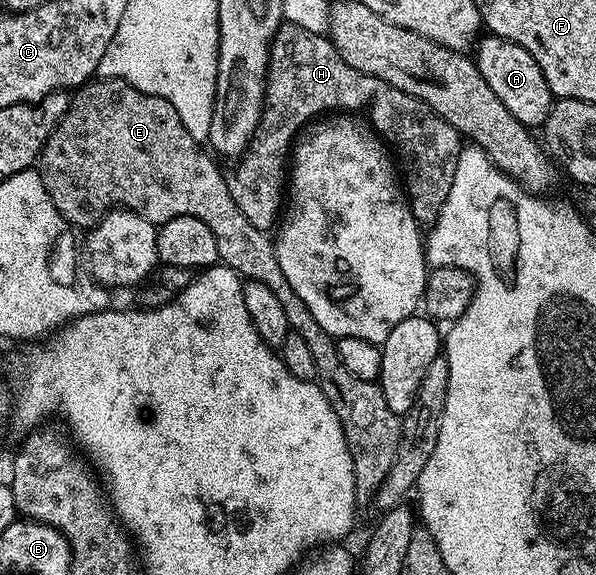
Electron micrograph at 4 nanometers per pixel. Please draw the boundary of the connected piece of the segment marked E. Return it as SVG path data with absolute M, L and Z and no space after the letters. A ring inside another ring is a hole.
M92 78L71 96L71 104L66 114L59 119L59 124L39 151L37 171L41 182L45 182L45 190L49 190L53 206L57 206L67 223L76 229L94 228L112 208L120 206L144 216L149 223L156 226L178 216L192 216L205 222L205 226L213 230L222 267L232 268L244 281L261 282L269 290L273 290L273 294L277 294L278 301L285 309L285 318L289 318L291 331L305 338L317 366L315 380L325 398L329 398L333 414L337 414L341 422L341 430L345 434L345 442L349 446L353 462L355 503L359 506L370 505L375 491L381 486L381 482L385 482L385 474L389 474L389 466L393 466L393 458L397 458L401 417L389 410L385 403L385 394L376 381L357 378L357 374L349 374L349 370L345 370L341 354L337 354L336 337L321 330L317 318L313 318L313 313L309 311L309 306L305 306L305 302L297 298L297 290L289 286L289 278L285 278L281 271L281 262L277 262L272 237L264 229L253 226L253 222L249 222L249 218L245 218L245 214L237 210L237 202L233 202L233 194L229 194L227 176L219 173L218 166L211 161L212 153L203 147L200 141L193 138L193 134L189 134L189 130L185 130L177 110L169 102L165 102L165 98L145 94L124 80Z

